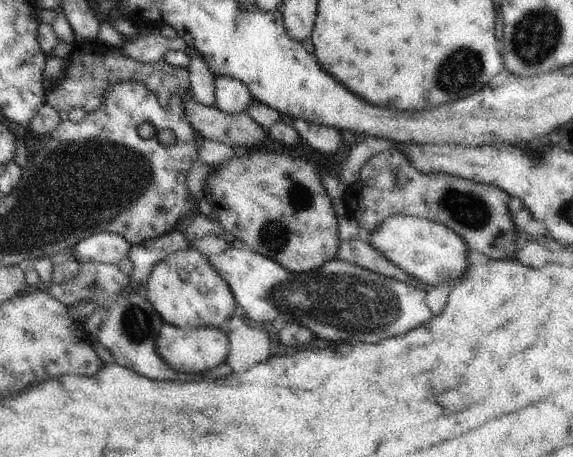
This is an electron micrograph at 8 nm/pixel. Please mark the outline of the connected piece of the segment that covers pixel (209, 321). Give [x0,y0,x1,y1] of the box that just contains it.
[144,246,237,329]

